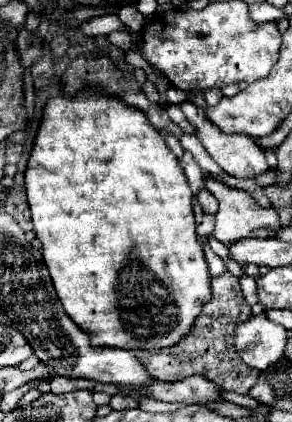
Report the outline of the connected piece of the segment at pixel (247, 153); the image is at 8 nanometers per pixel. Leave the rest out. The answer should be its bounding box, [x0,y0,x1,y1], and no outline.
[180,103,270,179]

